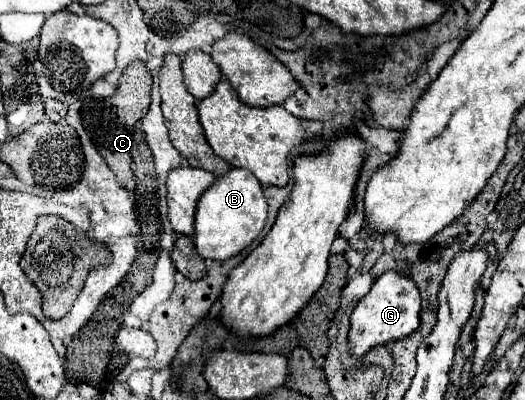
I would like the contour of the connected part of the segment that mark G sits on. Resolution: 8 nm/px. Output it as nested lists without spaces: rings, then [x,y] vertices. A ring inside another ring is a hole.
[[[393,271],[383,273],[373,283],[371,291],[357,303],[351,315],[351,329],[347,335],[349,357],[353,361],[359,361],[379,345],[387,345],[391,341],[409,337],[419,327],[419,311],[421,311],[421,299],[415,283],[409,277],[403,277]]]

